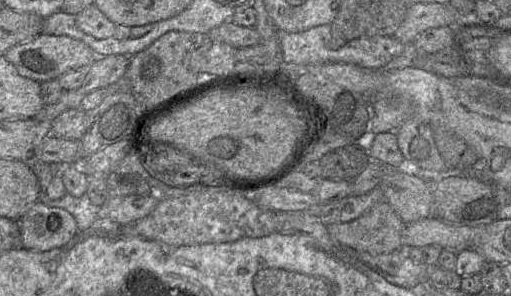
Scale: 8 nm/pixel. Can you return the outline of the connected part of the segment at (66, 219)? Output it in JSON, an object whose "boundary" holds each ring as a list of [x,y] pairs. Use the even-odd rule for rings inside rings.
{"boundary":[[[35,203],[18,220],[20,247],[49,251],[69,243],[78,232],[74,216],[67,210]]]}

